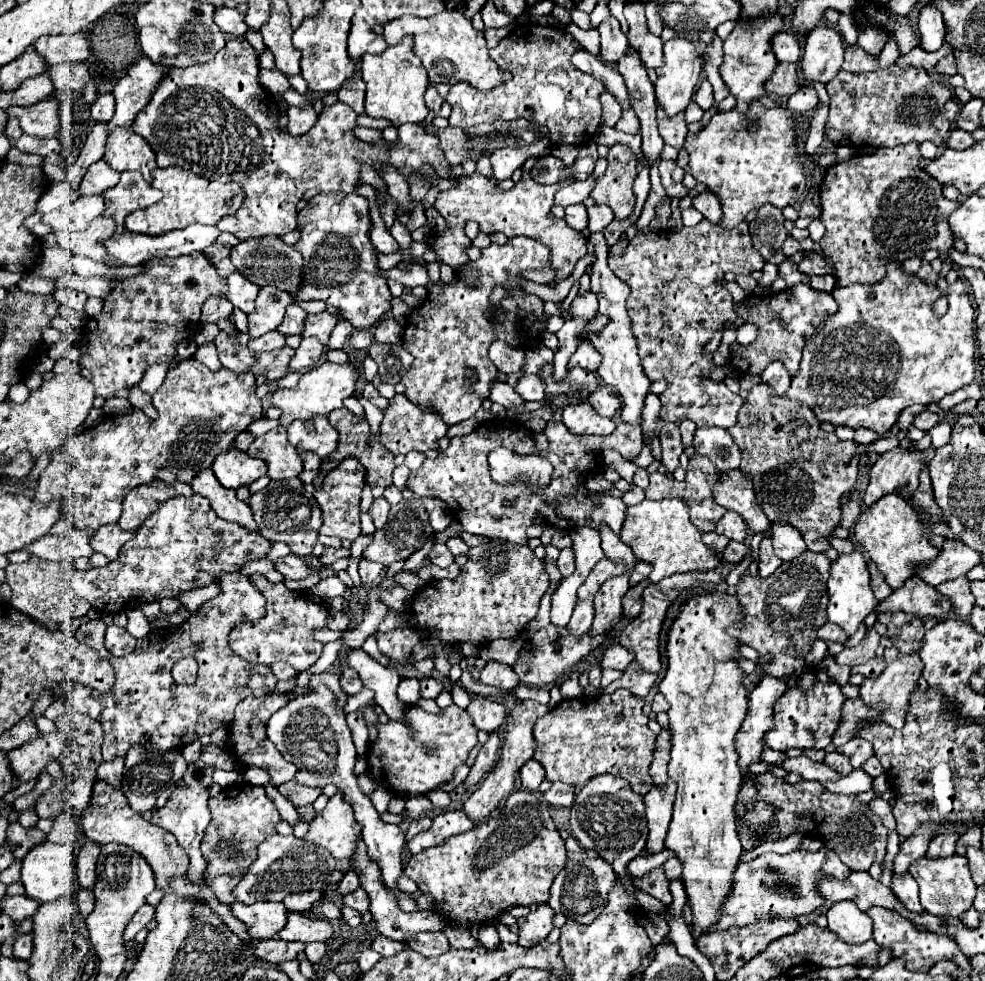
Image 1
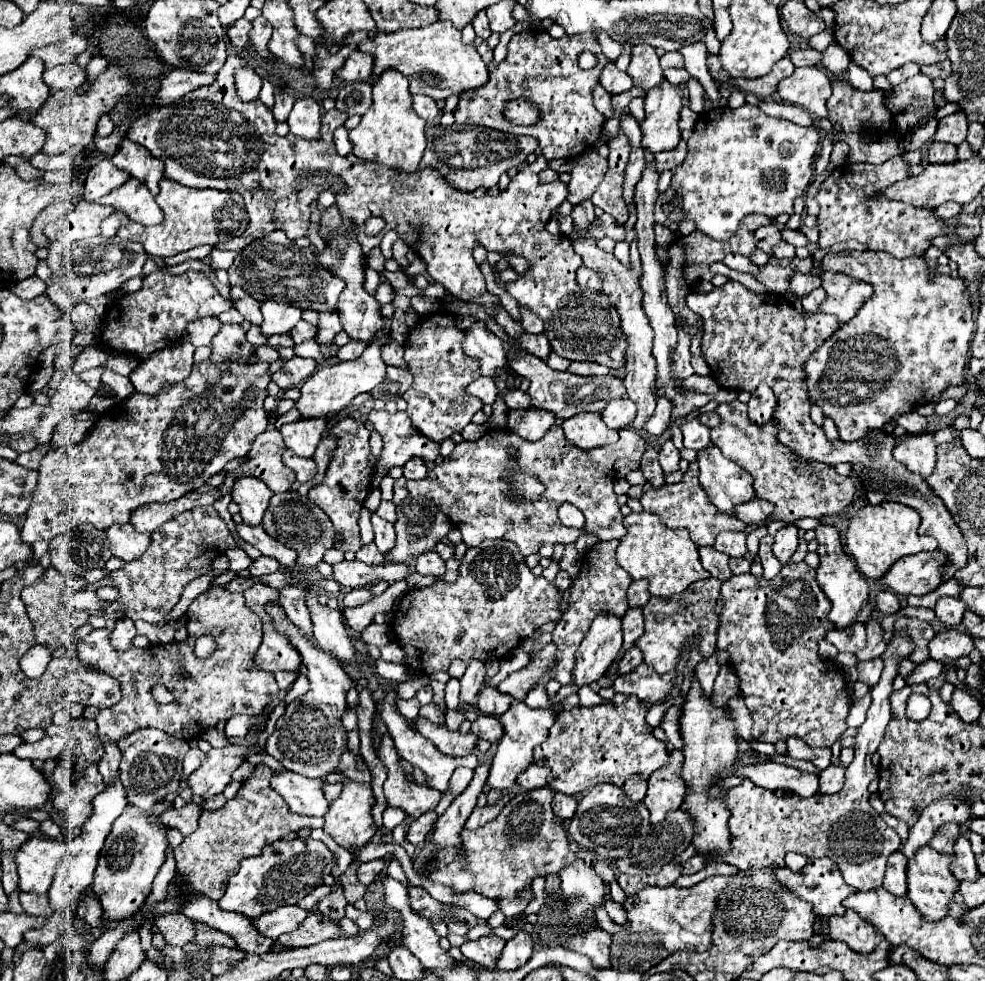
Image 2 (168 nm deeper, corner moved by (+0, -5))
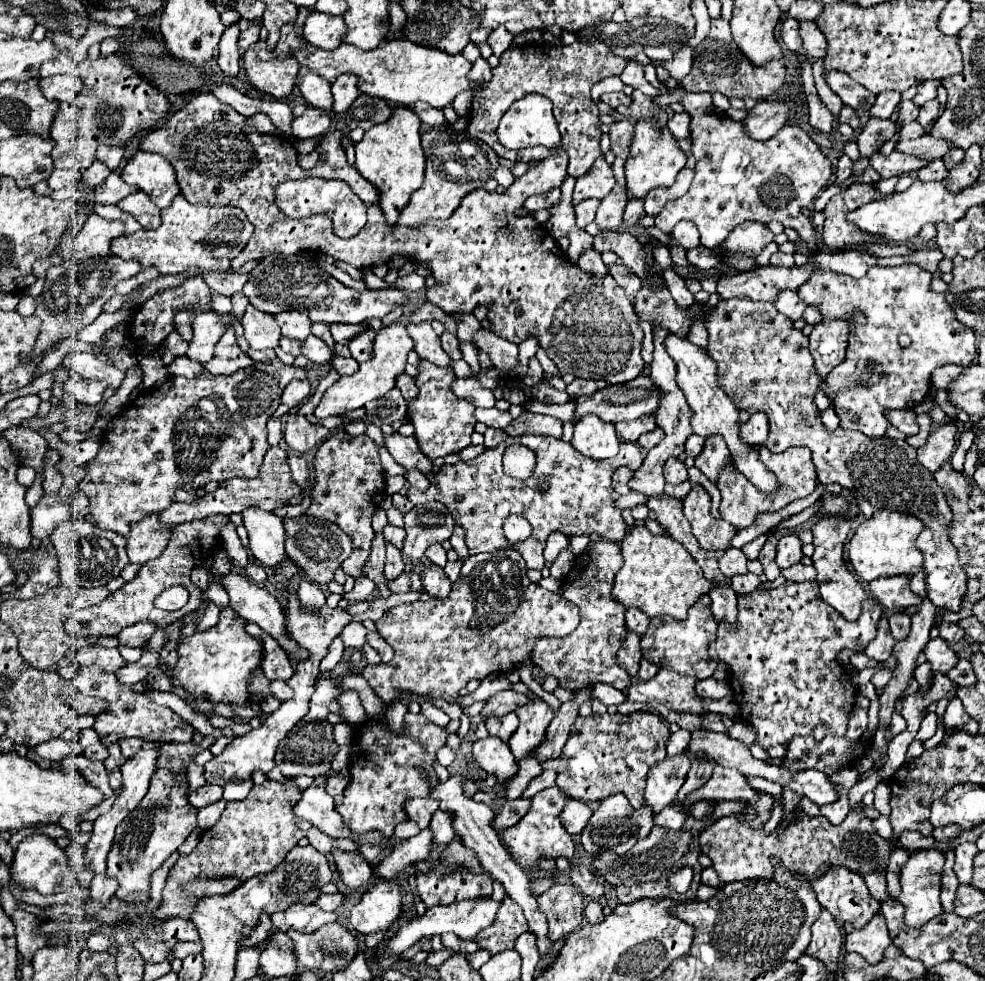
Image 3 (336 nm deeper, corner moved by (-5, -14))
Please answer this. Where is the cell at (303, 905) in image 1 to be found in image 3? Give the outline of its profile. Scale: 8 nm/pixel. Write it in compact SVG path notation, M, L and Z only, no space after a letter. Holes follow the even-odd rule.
M337 892L337 894L321 894L315 904L319 908L323 908L323 910L337 910L343 904L343 894L341 892Z

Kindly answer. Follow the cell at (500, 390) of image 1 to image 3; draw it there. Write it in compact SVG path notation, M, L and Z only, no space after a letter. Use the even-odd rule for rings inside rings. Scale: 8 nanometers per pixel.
M455 378L451 388L457 398L463 398L463 400L471 402L473 406L479 406L479 408L493 408L495 406L493 392L483 388L479 384L479 380L475 380L475 378Z

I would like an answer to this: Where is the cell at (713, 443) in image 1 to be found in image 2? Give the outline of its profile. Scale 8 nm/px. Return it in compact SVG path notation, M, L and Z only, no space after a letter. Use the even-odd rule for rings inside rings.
M698 419L686 423L686 429L682 429L682 435L684 435L684 447L694 449L694 451L702 451L702 449L708 449L710 445L714 445L710 441L710 429L700 425Z

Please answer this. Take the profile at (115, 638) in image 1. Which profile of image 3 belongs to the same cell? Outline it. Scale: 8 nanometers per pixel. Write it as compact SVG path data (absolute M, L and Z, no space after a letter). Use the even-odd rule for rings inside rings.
M141 620L133 626L127 626L123 628L117 638L119 638L119 646L133 646L133 648L141 648L149 642L149 638L153 636L153 632L157 630L157 624L155 622L149 622L149 620Z

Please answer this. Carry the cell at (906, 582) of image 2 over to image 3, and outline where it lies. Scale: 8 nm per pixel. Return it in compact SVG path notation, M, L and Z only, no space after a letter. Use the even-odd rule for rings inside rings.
M907 576L871 580L869 594L887 610L901 610L907 606L919 606L919 596L911 594L911 590L907 586Z

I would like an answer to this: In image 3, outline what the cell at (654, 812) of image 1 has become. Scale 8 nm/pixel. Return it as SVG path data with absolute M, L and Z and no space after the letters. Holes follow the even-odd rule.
M685 754L667 756L663 762L657 762L649 768L645 800L655 814L659 814L659 810L663 810L675 800L679 788L685 782L689 768L691 768L691 760Z

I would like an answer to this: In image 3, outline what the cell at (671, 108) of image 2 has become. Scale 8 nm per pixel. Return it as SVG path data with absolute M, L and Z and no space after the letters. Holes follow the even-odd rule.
M647 122L635 124L635 136L629 146L629 158L625 162L625 178L627 178L627 198L629 200L643 200L649 190L653 188L669 188L675 182L677 172L685 166L685 152L677 146L673 134L663 130L663 138L647 126Z

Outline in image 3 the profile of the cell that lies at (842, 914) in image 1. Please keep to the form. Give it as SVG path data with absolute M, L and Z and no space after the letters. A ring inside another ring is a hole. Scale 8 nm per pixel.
M875 914L875 918L861 930L845 924L845 950L861 954L871 964L881 962L883 952L889 944L891 938L881 914Z

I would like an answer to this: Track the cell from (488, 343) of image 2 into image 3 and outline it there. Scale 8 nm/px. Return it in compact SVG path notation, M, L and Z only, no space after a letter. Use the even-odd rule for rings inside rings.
M455 312L453 316L455 316L455 320L457 320L459 340L467 340L467 342L469 342L469 340L473 338L473 334L477 334L479 328L481 328L479 320L477 320L473 314L459 314L459 312Z

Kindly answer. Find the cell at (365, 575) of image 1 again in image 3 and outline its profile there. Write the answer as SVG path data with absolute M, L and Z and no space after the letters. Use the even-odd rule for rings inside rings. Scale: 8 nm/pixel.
M377 532L375 538L373 538L369 562L367 562L367 566L365 566L365 576L375 582L383 598L388 598L391 592L389 592L389 588L385 586L387 580L383 578L383 562L385 562L385 540L383 540L383 532Z

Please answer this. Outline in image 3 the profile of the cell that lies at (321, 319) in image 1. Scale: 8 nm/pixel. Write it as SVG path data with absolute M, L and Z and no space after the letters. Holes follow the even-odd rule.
M331 324L331 334L333 340L339 344L347 344L351 338L355 338L357 334L361 334L363 330L367 330L367 324L355 324L355 326L339 326L339 324Z

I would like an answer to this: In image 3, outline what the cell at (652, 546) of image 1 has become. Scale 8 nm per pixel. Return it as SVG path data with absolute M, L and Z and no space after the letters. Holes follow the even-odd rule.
M635 526L621 542L623 566L615 574L615 584L611 596L625 608L639 608L649 618L671 616L675 620L685 620L687 610L699 600L699 596L711 590L701 574L699 564L687 554L681 542L671 536L655 536L645 526Z

